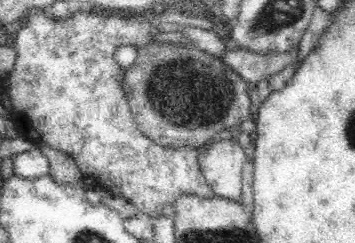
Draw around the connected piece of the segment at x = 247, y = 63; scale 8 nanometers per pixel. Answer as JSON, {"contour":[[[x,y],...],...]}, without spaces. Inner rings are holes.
{"contour":[[[299,47],[288,53],[262,55],[237,48],[236,51],[227,51],[220,60],[230,65],[235,73],[241,74],[243,81],[254,85],[261,78],[270,79],[271,75],[281,71],[297,57],[298,52]]]}

